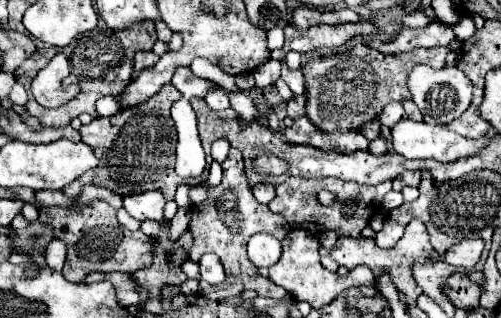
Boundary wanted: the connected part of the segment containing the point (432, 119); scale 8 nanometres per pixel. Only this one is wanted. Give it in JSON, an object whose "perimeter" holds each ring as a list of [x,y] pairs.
{"perimeter":[[[417,64],[409,72],[409,92],[411,100],[419,106],[423,120],[427,124],[449,124],[457,116],[461,116],[469,104],[471,104],[471,80],[455,66],[445,66],[445,68],[431,68],[427,64]]]}

